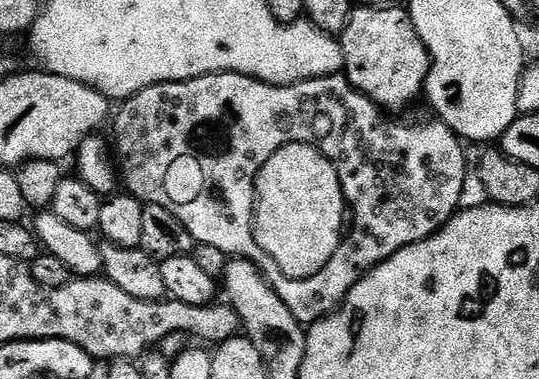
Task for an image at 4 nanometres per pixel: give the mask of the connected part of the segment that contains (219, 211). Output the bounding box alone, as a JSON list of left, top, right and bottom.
[114,73,467,325]

